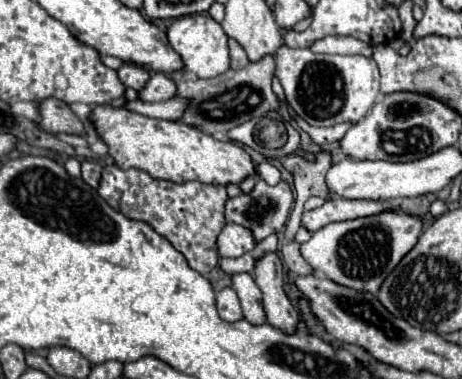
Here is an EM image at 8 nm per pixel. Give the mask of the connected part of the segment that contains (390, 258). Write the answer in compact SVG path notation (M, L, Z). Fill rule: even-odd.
M389 209L381 211L381 215L321 227L307 243L301 245L301 255L317 273L333 279L335 283L365 293L377 293L393 267L397 267L397 263L415 247L421 231L423 223L419 215L409 215L403 209Z

